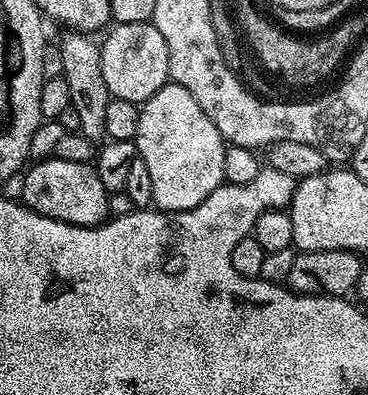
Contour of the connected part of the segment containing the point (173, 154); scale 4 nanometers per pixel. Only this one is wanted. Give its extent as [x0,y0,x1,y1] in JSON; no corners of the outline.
[134,84,225,212]

